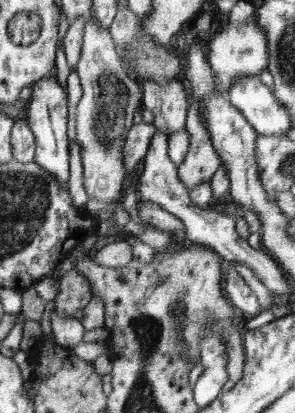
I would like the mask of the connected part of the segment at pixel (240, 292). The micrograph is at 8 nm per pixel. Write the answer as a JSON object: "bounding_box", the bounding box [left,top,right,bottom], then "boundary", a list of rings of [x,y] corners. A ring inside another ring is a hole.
{"bounding_box":[224,270,261,320],"boundary":[[[237,270],[227,271],[224,283],[224,293],[233,306],[239,309],[240,314],[246,318],[246,320],[252,320],[257,314],[260,313],[261,307],[257,296],[253,294],[253,291],[247,286],[247,283],[243,280]]]}

